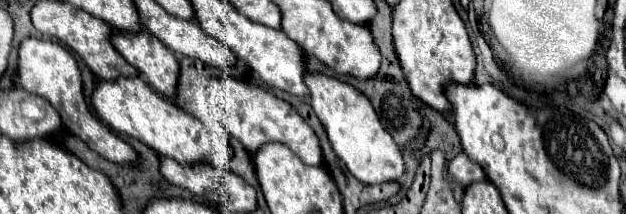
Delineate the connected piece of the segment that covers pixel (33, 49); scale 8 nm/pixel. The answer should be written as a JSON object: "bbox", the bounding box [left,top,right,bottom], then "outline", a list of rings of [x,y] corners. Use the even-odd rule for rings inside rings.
{"bbox":[17,39,137,163],"outline":[[[23,39],[19,47],[19,61],[17,61],[17,77],[21,79],[21,87],[33,95],[39,95],[47,99],[55,111],[61,115],[63,123],[69,127],[73,135],[77,135],[83,143],[89,145],[95,153],[101,157],[113,161],[113,163],[131,163],[137,159],[135,151],[131,145],[127,145],[123,139],[113,135],[89,109],[83,99],[83,87],[81,87],[81,75],[75,57],[63,49],[61,45],[53,41],[43,41],[43,39]]]}

